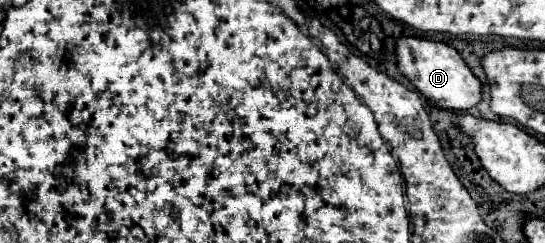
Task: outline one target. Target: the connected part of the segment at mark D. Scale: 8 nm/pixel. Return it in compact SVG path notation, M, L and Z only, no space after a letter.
M402 36L396 40L396 66L398 72L408 78L408 82L432 104L438 108L450 108L450 110L462 110L476 106L480 102L480 82L472 74L472 70L466 66L466 62L460 58L460 54L442 42L426 40L426 38L412 38Z

